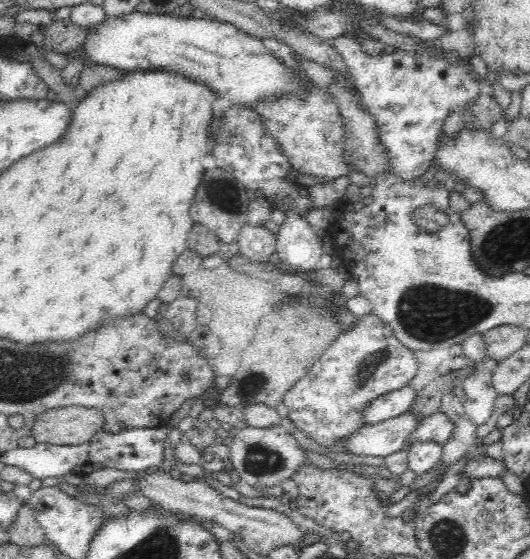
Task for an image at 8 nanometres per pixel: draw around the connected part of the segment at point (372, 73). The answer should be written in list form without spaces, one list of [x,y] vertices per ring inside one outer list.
[[[338,36],[330,40],[332,48],[344,62],[351,83],[361,96],[361,101],[373,114],[378,123],[380,140],[389,151],[391,170],[402,182],[412,181],[414,178],[427,176],[426,171],[431,164],[435,148],[437,147],[437,134],[442,131],[442,123],[449,110],[461,111],[471,108],[474,97],[480,90],[477,80],[473,78],[472,68],[462,66],[448,66],[443,60],[435,60],[435,56],[429,54],[410,54],[401,49],[395,49],[392,53],[380,52],[376,56],[370,56],[363,51],[362,43],[355,37]]]

